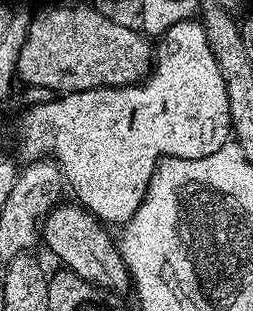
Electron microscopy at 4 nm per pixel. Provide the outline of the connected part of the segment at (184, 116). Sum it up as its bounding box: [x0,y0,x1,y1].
[16,20,233,224]

